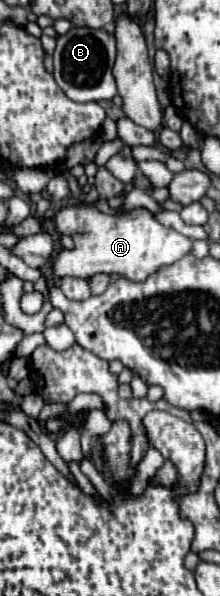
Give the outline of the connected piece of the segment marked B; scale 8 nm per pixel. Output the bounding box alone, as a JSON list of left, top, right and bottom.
[54,28,116,102]

